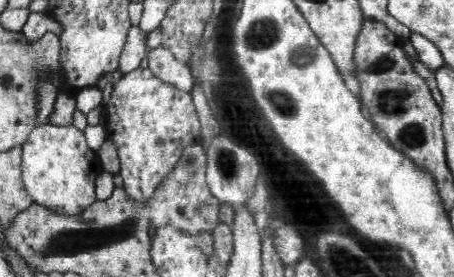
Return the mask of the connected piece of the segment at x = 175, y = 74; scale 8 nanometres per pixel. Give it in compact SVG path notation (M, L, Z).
M160 45L149 50L147 65L155 77L181 91L191 92L194 87L190 66L179 62L167 47Z

